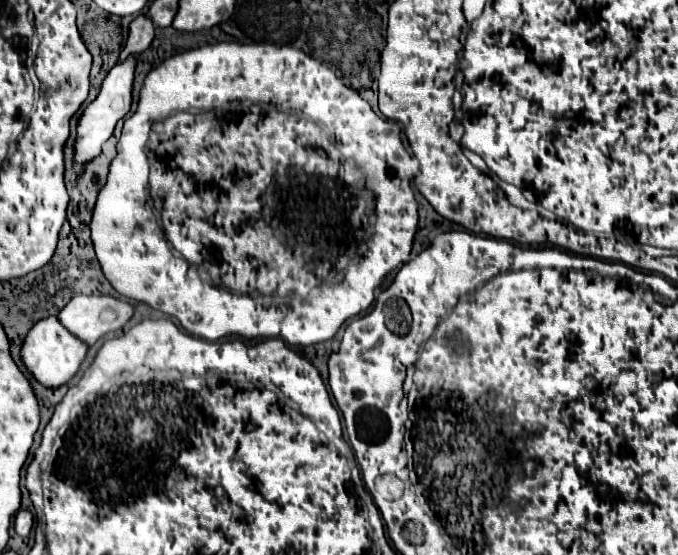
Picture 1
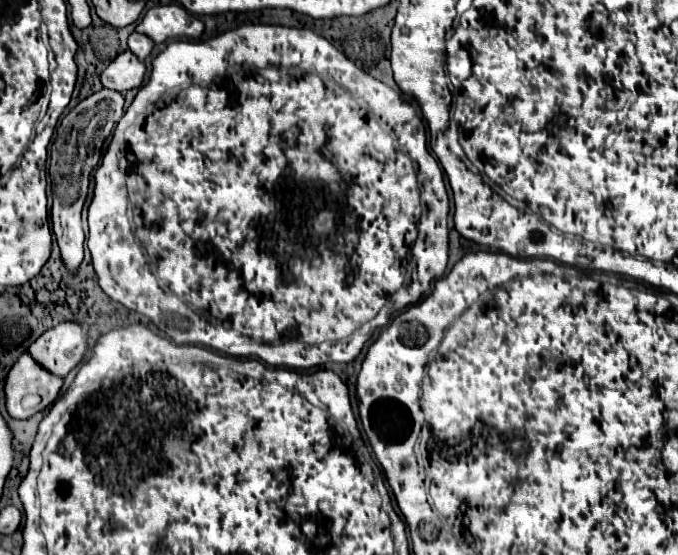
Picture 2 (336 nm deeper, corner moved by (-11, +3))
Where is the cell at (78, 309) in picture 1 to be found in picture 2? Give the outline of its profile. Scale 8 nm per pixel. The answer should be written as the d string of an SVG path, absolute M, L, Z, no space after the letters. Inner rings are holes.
M61 321L37 337L29 351L47 371L65 377L87 353L87 331L77 321Z

